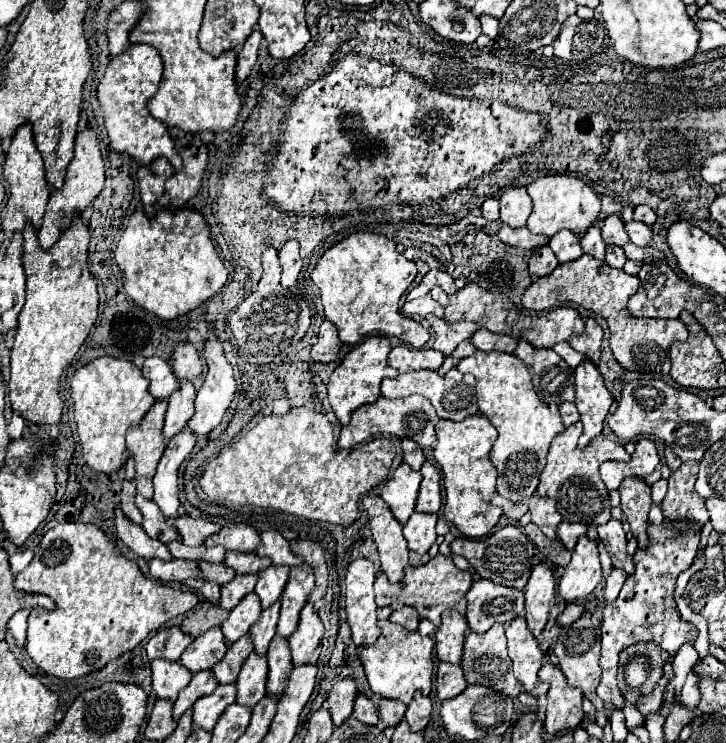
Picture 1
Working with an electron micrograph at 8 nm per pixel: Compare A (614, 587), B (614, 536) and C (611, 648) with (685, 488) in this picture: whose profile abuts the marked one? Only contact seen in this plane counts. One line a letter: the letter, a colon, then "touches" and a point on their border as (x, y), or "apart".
A: apart
B: apart
C: touches (686, 519)

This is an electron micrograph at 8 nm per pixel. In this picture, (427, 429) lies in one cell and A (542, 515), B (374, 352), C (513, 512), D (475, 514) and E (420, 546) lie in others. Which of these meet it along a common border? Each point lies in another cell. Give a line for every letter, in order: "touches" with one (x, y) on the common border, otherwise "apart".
A: apart
B: touches (360, 406)
C: apart
D: touches (435, 432)
E: apart

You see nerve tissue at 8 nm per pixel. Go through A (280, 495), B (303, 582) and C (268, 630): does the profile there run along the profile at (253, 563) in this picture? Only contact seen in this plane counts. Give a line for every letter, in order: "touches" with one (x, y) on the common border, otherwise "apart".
A: apart
B: apart
C: apart

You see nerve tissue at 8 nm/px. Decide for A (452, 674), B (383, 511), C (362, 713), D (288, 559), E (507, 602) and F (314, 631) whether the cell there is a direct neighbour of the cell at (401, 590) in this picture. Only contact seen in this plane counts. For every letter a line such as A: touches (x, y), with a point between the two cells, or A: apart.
A: apart
B: touches (397, 581)
C: apart
D: apart
E: touches (466, 598)
F: apart

